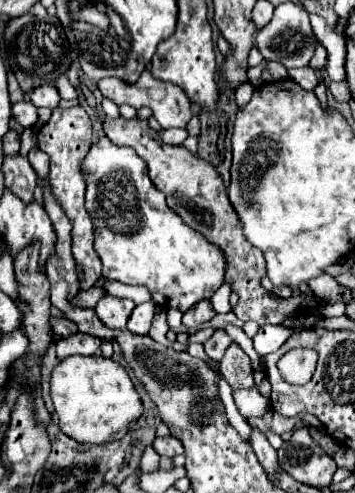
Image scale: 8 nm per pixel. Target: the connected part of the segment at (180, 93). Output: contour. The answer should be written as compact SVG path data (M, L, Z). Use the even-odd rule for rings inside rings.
M143 72L141 78L137 80L137 84L133 86L127 86L123 80L119 78L105 78L105 80L99 80L99 90L105 98L113 100L117 106L121 104L129 104L133 108L141 108L141 106L147 106L153 110L153 116L155 120L161 124L161 128L185 128L187 122L191 120L193 112L191 112L191 100L187 98L185 90L179 88L177 84L171 84L171 82L161 82L157 78L153 78L149 72Z

